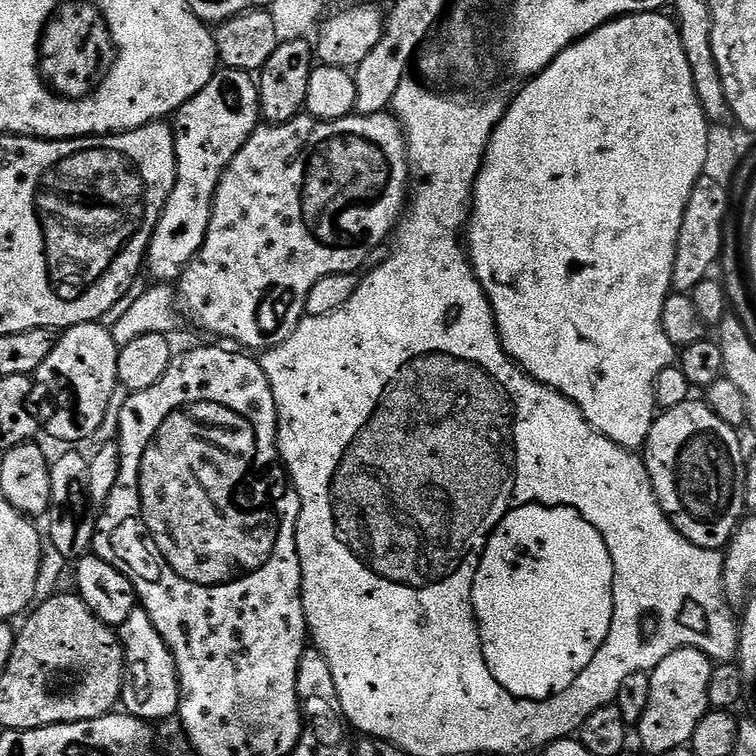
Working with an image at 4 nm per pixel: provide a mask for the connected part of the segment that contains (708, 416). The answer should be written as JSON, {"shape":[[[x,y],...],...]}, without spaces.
{"shape":[[[690,398],[686,402],[682,402],[682,406],[663,409],[653,422],[648,440],[644,443],[642,459],[646,470],[650,474],[650,482],[654,486],[654,494],[658,498],[662,510],[668,515],[668,521],[672,523],[686,539],[694,542],[694,546],[715,548],[717,550],[723,549],[725,545],[731,541],[732,537],[736,535],[736,530],[742,523],[742,517],[746,512],[744,507],[744,466],[746,463],[746,451],[744,452],[743,446],[740,445],[740,435],[741,433],[737,431],[737,429],[726,426],[726,422],[722,422],[722,418],[718,418],[718,414],[714,414],[714,410],[710,410],[707,403],[700,401],[699,404],[696,398]]]}

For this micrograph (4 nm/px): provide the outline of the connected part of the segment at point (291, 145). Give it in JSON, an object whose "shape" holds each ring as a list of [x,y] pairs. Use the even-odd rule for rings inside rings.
{"shape":[[[379,112],[370,116],[353,114],[341,120],[316,120],[313,116],[301,114],[285,124],[261,123],[252,131],[252,137],[238,150],[238,154],[230,162],[230,166],[222,174],[220,185],[214,198],[210,226],[206,234],[206,242],[202,242],[202,250],[192,259],[187,270],[178,281],[178,300],[188,307],[190,315],[196,319],[200,328],[213,332],[216,336],[225,336],[233,340],[233,345],[244,350],[260,348],[267,350],[276,348],[300,324],[306,315],[304,307],[308,304],[308,295],[315,290],[316,284],[323,282],[327,276],[340,276],[343,272],[356,272],[364,264],[364,259],[383,242],[393,235],[394,229],[401,223],[405,215],[404,203],[410,200],[410,165],[408,163],[408,141],[404,138],[404,130],[395,115]]]}

